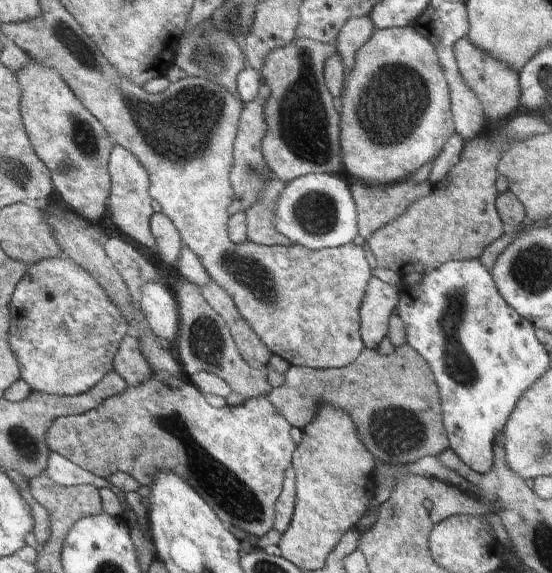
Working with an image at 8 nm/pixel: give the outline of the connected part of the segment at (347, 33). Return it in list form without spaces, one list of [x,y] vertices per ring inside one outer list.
[[[356,16],[356,18],[348,18],[348,21],[338,34],[336,49],[340,58],[342,58],[343,74],[348,75],[354,66],[354,58],[356,58],[356,50],[360,46],[364,46],[375,32],[370,16]]]

